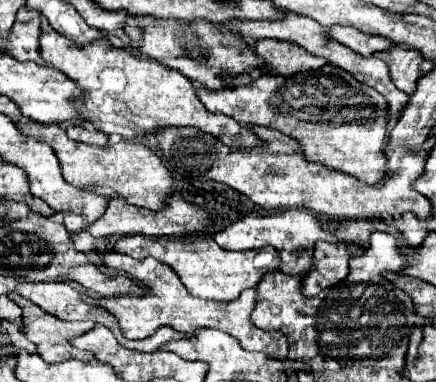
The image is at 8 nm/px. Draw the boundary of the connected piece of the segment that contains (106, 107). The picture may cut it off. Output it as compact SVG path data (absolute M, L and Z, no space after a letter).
M40 17L40 21L40 55L48 65L56 67L78 83L84 99L82 119L92 123L94 129L106 135L118 133L122 139L138 139L158 127L198 127L230 147L254 147L262 143L246 125L240 125L234 119L218 113L208 113L190 79L176 69L170 69L148 57L130 55L130 51L114 45L108 39L78 45L58 35L46 23L46 17Z

